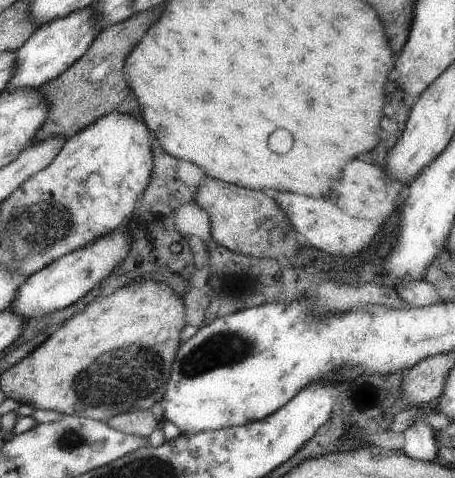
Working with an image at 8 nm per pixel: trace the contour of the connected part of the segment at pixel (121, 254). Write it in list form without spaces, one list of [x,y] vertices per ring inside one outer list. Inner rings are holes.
[[[125,227],[110,235],[102,236],[99,240],[93,241],[93,244],[85,245],[75,252],[54,260],[35,275],[28,277],[17,288],[11,308],[8,310],[12,310],[18,317],[28,321],[37,315],[54,313],[56,310],[70,306],[90,290],[102,290],[108,285],[106,276],[110,276],[114,266],[118,266],[128,255],[128,240],[130,236]]]

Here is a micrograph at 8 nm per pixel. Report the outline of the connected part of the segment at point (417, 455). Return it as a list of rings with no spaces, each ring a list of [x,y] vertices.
[[[420,409],[418,418],[404,432],[404,448],[402,451],[412,459],[435,461],[438,458],[435,442],[435,417],[430,409]]]

